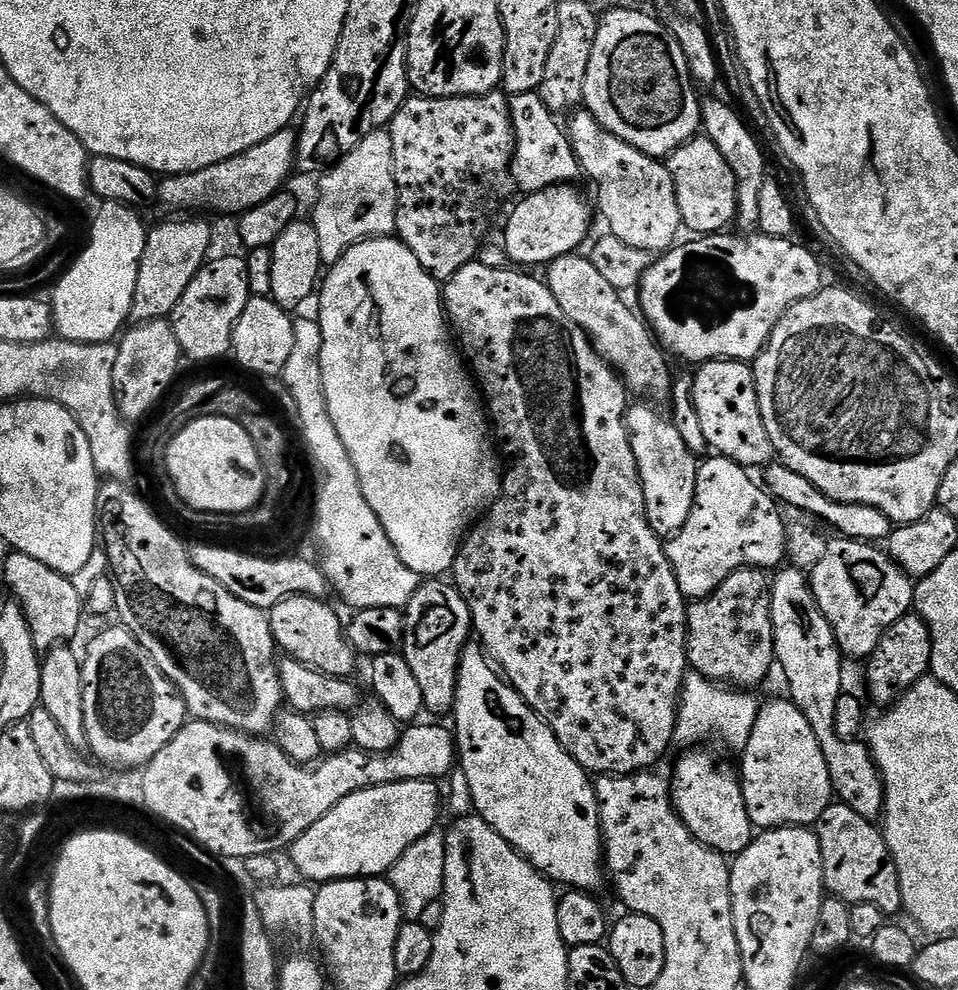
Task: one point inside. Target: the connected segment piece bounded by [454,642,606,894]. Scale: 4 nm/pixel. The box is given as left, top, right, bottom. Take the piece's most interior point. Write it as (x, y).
(523, 783)

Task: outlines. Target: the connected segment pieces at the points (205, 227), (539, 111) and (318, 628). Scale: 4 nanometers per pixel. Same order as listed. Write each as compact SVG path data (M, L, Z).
M168 218L165 224L160 224L149 231L146 238L146 250L142 250L142 262L138 266L138 286L134 286L134 302L132 303L131 319L136 324L145 324L151 320L163 320L171 317L172 312L178 306L182 294L194 282L194 278L200 273L206 261L209 259L208 251L212 248L212 228L204 218Z
M539 91L527 92L511 97L508 101L508 113L514 126L516 135L516 157L512 160L512 183L517 189L521 188L521 193L537 192L553 188L556 184L572 184L576 179L581 179L582 169L580 160L576 157L576 152L572 148L572 143L568 140L568 133L559 124L557 113L552 112L542 102Z
M287 596L270 609L272 636L285 657L316 668L328 676L351 677L357 657L348 644L345 625L323 599L315 596Z

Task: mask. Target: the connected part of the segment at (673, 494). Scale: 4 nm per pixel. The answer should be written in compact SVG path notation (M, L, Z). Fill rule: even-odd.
M636 402L627 409L626 423L632 437L632 449L640 471L640 485L646 502L646 518L661 538L677 536L690 518L696 497L697 457L682 442L682 434L672 425L671 419L659 412L659 407L648 402Z

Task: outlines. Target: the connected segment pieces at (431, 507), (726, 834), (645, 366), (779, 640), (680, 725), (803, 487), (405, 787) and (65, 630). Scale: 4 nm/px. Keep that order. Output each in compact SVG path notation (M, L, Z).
M377 238L374 240L364 240L360 244L355 244L353 248L346 249L340 261L327 269L326 275L323 277L322 283L318 288L318 300L319 296L320 313L318 313L318 319L320 329L322 330L322 386L326 394L326 406L328 407L330 418L338 430L338 438L342 438L342 442L350 454L350 462L354 462L354 470L356 471L358 482L362 486L362 494L366 498L366 502L370 502L370 510L374 510L374 514L378 514L378 522L382 522L382 526L386 530L386 534L390 538L394 550L398 550L398 558L402 558L402 562L406 567L414 574L418 574L421 578L443 577L445 574L451 573L452 563L456 561L456 555L470 526L475 525L483 517L484 513L495 504L497 498L499 498L500 482L502 479L502 460L498 455L498 448L494 443L493 433L490 431L490 420L486 415L486 408L482 403L482 396L478 391L478 385L470 371L469 365L462 355L461 349L458 347L457 341L454 339L453 333L450 331L450 325L444 310L441 285L424 269L422 262L418 262L418 258L414 258L412 251L399 238Z
M688 750L670 775L672 805L682 822L707 848L713 848L725 857L734 858L754 839L754 825L746 810L746 798L740 785L737 769L712 752Z
M584 254L563 256L547 265L546 283L548 289L554 294L554 302L558 302L558 306L562 306L562 314L566 314L566 318L570 318L572 324L578 325L588 335L588 339L592 342L592 349L609 364L613 372L619 375L624 382L625 389L633 397L647 398L652 402L667 401L672 391L674 375L672 376L671 370L668 369L669 357L661 348L659 340L653 336L643 315L633 305L632 309L620 297L619 290L612 285L615 283L606 275L605 269L594 266L594 262L587 255L580 255Z
M784 566L771 577L772 597L770 598L770 622L774 630L774 650L776 651L776 664L778 672L788 679L787 699L791 700L802 714L806 714L806 722L810 722L810 730L814 730L814 738L822 746L822 758L826 758L826 770L830 770L830 782L835 799L841 804L850 806L854 814L876 822L884 814L884 776L876 765L872 756L872 749L867 743L860 740L847 740L838 738L834 730L834 713L838 707L838 698L845 695L844 688L844 663L845 657L836 641L834 630L830 622L822 614L818 602L812 593L812 586L805 569L795 566Z
M689 671L685 675L684 689L680 695L680 712L676 715L675 743L700 746L703 740L711 736L721 736L730 747L743 750L752 733L756 714L762 707L761 701L756 701L752 695L751 691L715 684L705 676Z
M779 462L767 465L763 472L763 487L773 500L790 502L791 505L798 506L801 510L810 511L811 514L817 515L824 523L828 524L832 530L840 531L837 533L841 537L865 542L884 542L892 534L894 527L892 521L886 514L882 514L882 510L878 510L874 506L843 504L832 500L826 494L822 494L822 490L818 490L818 486L814 486L814 482L802 478L802 474L794 474L794 470L790 470L785 464Z
M399 780L342 798L330 814L314 822L292 843L293 866L308 882L383 877L410 846L437 827L440 808L442 812L440 787L435 780Z
M9 551L7 555L4 580L12 591L11 599L24 612L36 651L43 654L72 642L80 628L80 619L86 616L86 604L74 590L71 579L50 570L50 566L38 562L38 558L30 558L30 554Z

